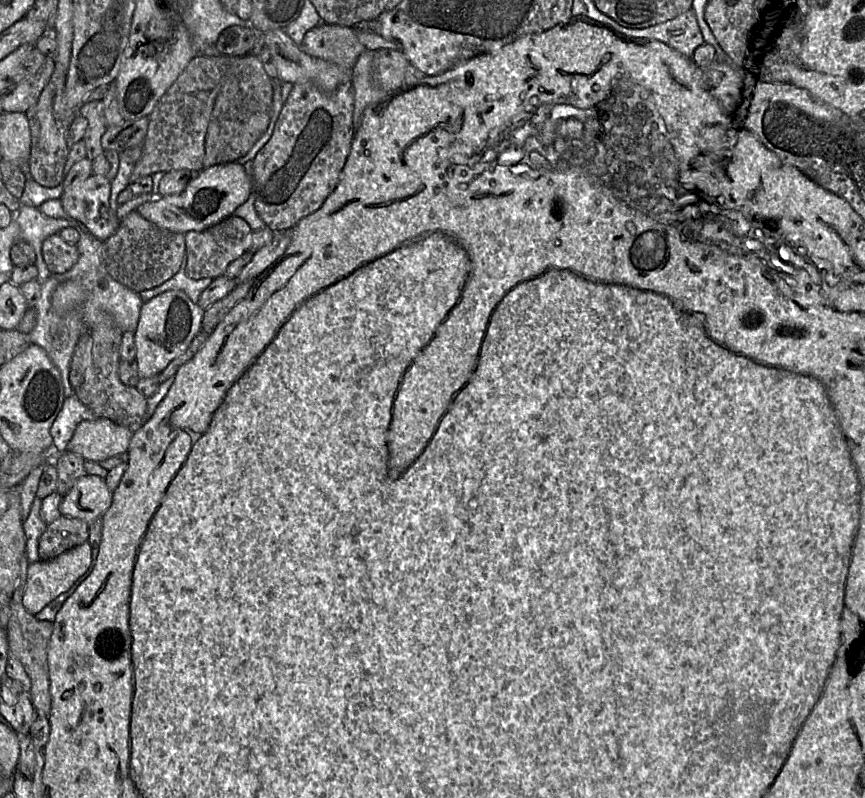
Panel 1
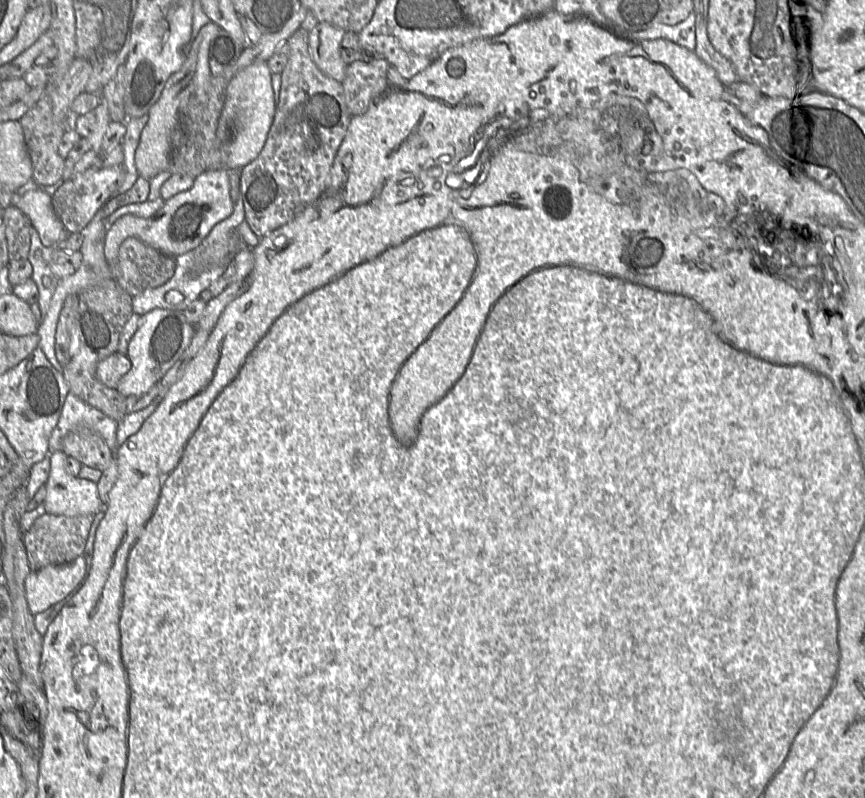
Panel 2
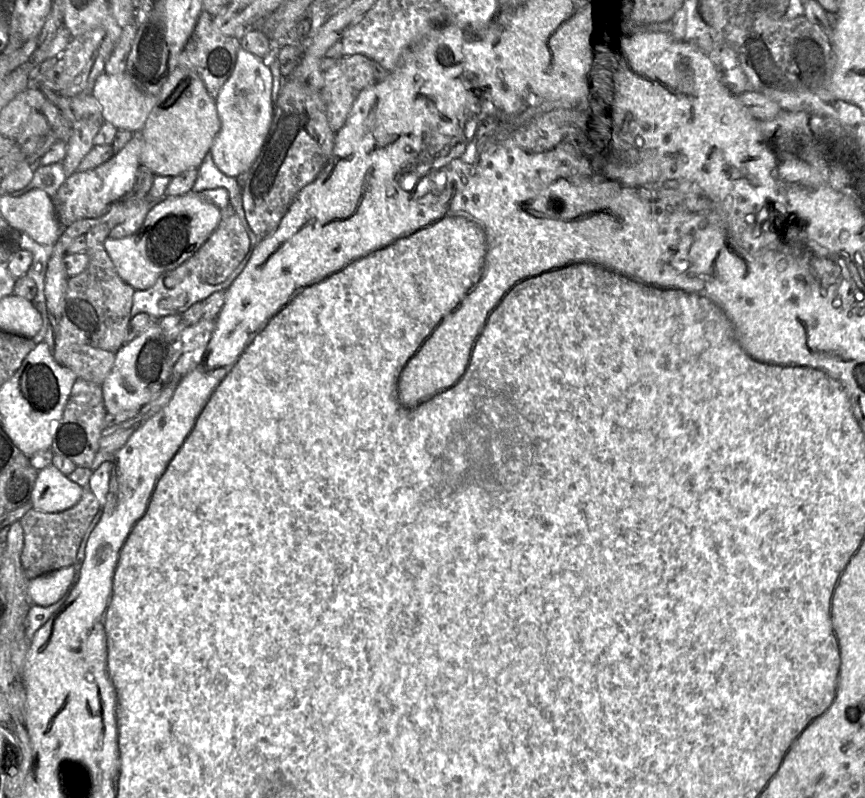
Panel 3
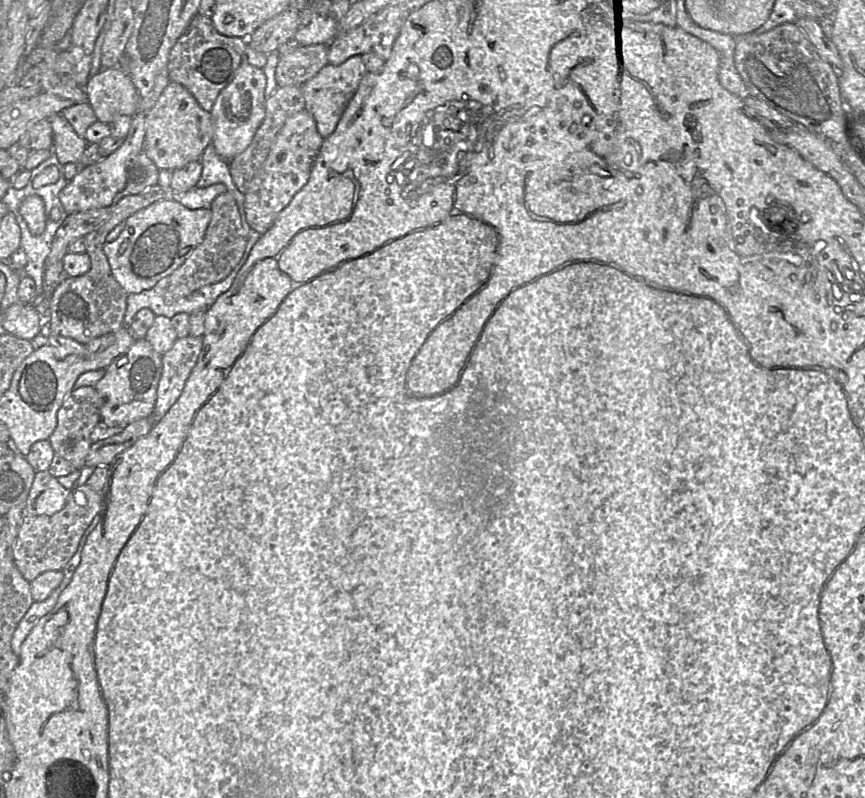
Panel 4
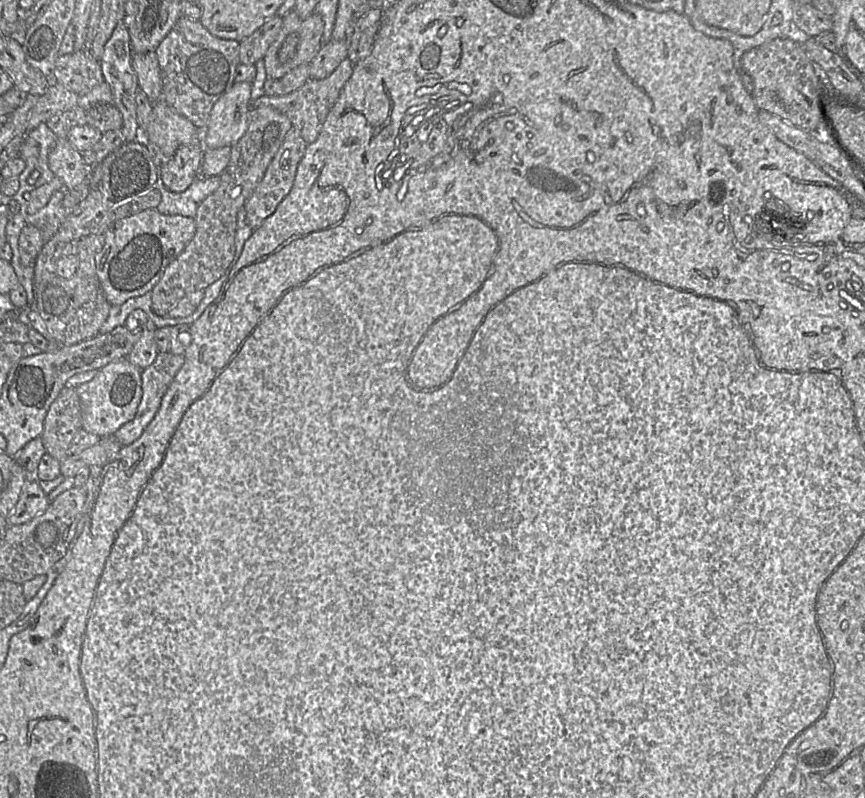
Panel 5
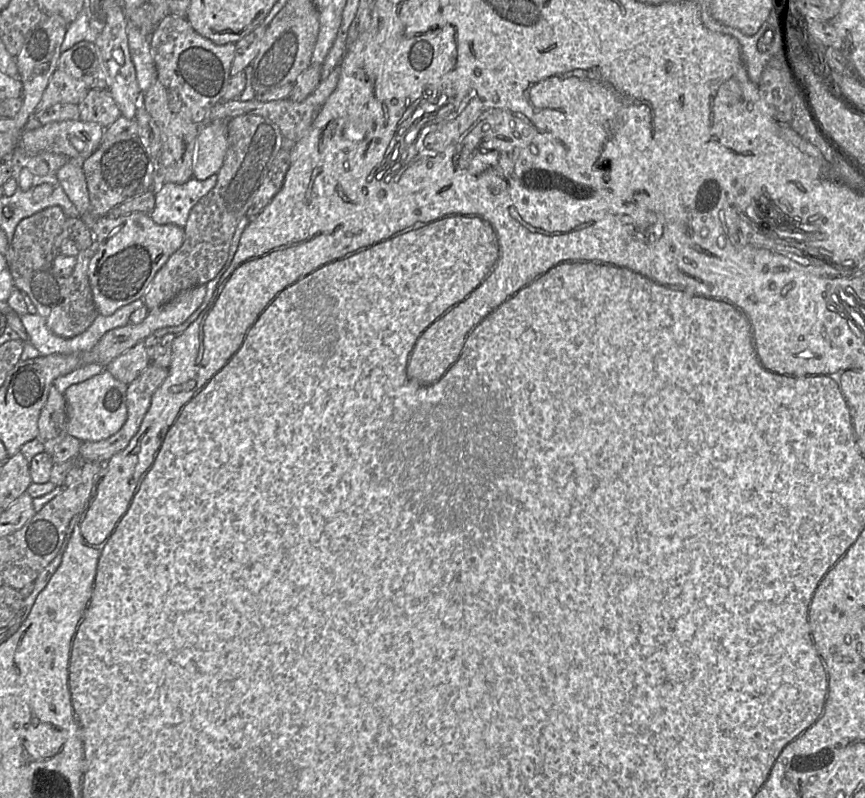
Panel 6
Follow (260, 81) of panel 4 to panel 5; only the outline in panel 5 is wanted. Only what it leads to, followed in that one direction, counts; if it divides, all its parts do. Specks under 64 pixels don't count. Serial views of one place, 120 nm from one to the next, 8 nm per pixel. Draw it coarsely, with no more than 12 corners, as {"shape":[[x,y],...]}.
{"shape":[[250,82],[214,104],[205,148],[232,146],[248,128]]}

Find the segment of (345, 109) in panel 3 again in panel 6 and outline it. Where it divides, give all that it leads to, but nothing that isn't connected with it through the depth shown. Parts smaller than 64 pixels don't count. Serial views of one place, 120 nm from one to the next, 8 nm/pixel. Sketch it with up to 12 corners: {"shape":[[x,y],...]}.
{"shape":[[340,64],[303,101],[221,101],[208,121],[258,115],[299,141],[335,91]]}

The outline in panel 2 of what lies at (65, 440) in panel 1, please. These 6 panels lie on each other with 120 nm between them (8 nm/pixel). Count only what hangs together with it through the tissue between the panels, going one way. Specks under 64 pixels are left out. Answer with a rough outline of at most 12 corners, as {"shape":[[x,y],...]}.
{"shape":[[66,396],[48,442],[61,451],[75,427],[100,434],[116,450],[118,422],[78,398]]}

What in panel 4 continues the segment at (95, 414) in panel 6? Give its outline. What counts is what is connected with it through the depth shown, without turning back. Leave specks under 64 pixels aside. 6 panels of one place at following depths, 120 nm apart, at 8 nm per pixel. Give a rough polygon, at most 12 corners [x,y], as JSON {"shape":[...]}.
{"shape":[[146,339],[94,386],[101,421],[126,427],[154,410],[162,355]]}

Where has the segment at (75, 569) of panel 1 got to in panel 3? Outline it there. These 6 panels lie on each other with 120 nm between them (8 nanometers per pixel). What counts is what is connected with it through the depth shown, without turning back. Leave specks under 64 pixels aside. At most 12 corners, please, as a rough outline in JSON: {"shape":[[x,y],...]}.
{"shape":[[72,565],[31,579],[29,600],[54,604],[71,586]]}

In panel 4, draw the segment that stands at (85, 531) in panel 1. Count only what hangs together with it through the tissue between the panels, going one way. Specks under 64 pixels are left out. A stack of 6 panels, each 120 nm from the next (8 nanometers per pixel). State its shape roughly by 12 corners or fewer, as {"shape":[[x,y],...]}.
{"shape":[[74,486],[50,516],[25,516],[13,545],[27,582],[62,571],[103,498]]}

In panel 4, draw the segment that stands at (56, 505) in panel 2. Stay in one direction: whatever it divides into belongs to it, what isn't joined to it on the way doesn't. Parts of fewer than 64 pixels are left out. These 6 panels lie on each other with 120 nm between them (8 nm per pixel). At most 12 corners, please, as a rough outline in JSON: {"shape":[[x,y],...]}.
{"shape":[[48,471],[37,472],[24,503],[25,516],[63,509],[70,490]]}

